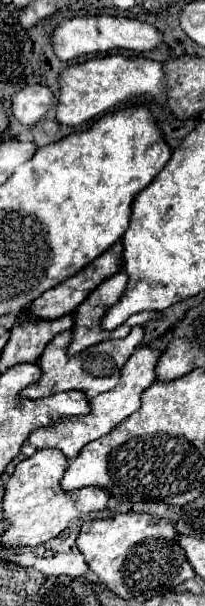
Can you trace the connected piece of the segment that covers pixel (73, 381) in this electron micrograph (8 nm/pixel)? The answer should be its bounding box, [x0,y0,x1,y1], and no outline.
[21,326,145,398]

